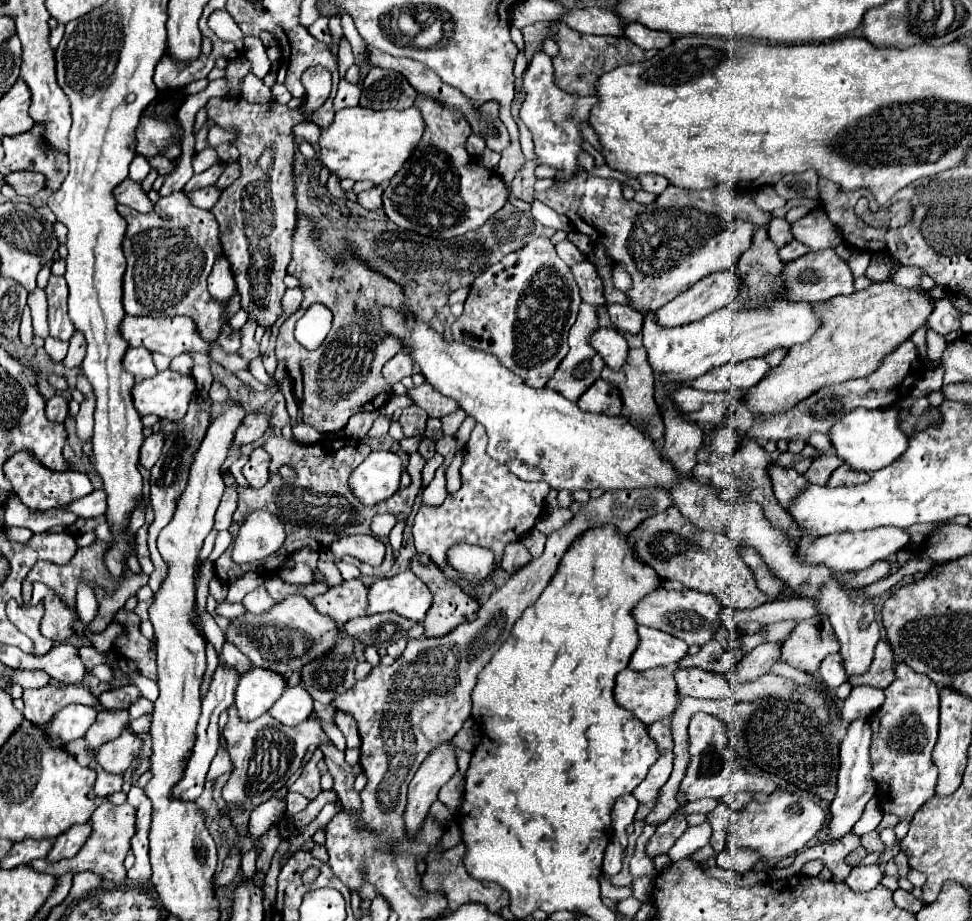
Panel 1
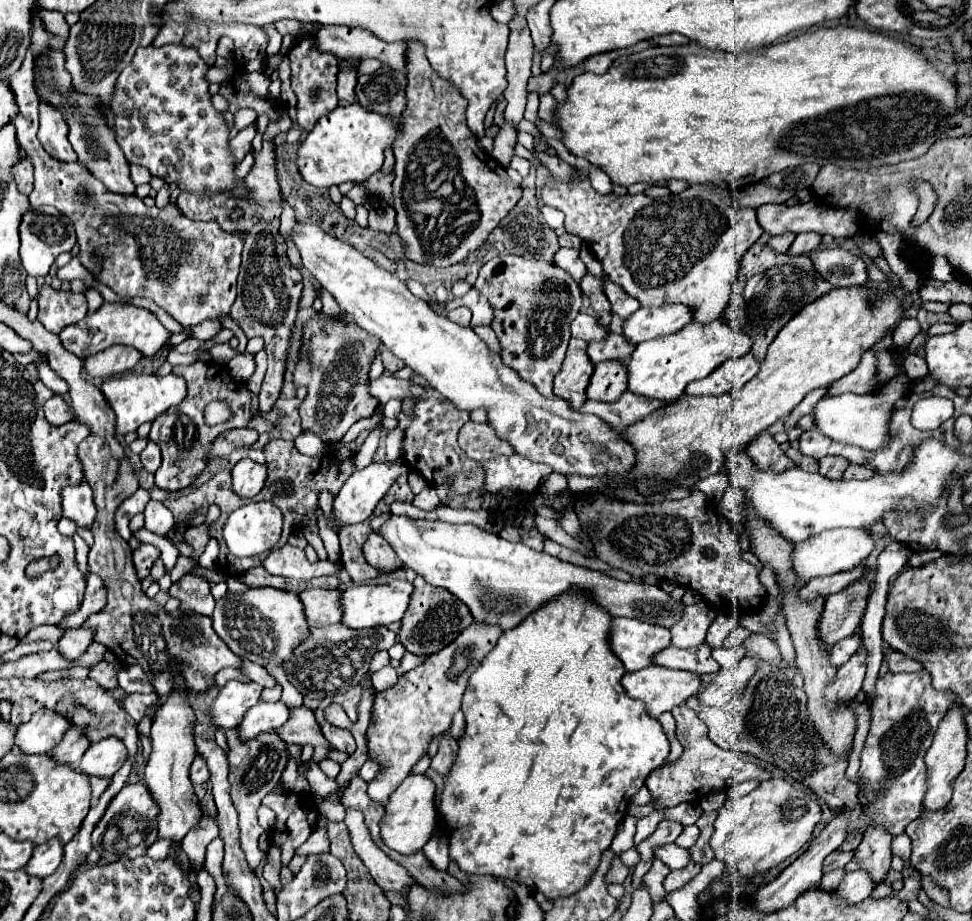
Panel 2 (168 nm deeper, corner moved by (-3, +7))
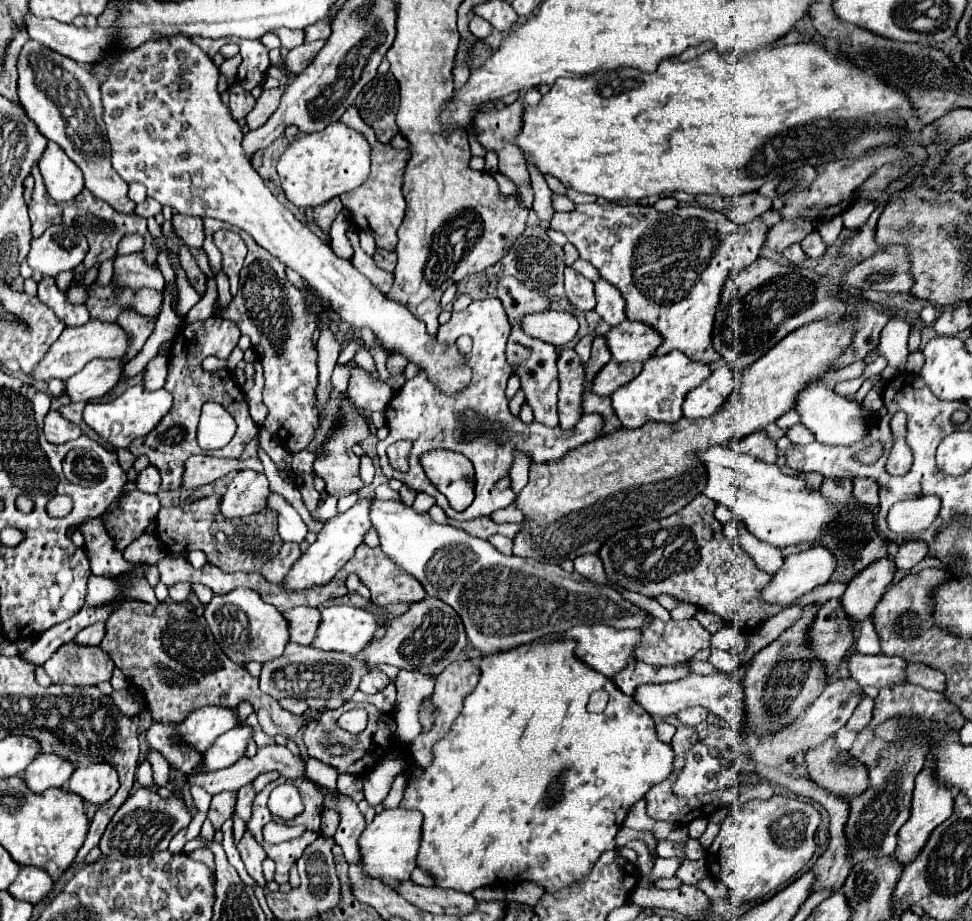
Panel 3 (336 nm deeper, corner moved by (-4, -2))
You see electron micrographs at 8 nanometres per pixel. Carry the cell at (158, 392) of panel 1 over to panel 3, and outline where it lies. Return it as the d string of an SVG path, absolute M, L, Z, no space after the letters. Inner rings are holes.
M137 384L127 388L119 398L111 402L87 404L83 410L83 420L105 442L113 444L115 448L127 448L137 436L147 436L159 424L159 420L169 412L171 406L173 406L173 396L169 396L169 392L165 392L163 388L149 392L145 386Z

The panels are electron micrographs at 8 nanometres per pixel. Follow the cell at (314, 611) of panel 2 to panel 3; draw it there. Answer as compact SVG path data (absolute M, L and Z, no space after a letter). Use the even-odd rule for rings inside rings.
M297 606L289 612L285 612L285 618L289 620L289 632L291 632L293 642L297 642L297 644L313 642L313 636L317 636L317 624L321 624L319 608Z

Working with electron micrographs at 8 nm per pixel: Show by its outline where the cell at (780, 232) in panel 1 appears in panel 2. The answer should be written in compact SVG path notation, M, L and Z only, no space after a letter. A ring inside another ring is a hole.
M784 233L784 235L778 235L778 237L770 237L768 243L770 243L770 247L772 247L774 251L778 251L778 253L788 253L794 237L796 237L794 233Z

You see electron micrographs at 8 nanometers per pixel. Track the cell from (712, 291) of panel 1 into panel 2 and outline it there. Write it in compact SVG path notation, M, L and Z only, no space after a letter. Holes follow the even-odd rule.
M640 307L624 321L624 339L632 345L638 345L648 339L656 339L662 335L672 335L688 325L692 319L692 311L688 307Z

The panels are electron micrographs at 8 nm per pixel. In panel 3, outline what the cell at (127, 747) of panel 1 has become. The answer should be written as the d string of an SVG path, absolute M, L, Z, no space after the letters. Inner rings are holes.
M95 762L77 768L69 778L69 790L93 804L103 804L117 792L117 788L119 788L117 770L109 762Z

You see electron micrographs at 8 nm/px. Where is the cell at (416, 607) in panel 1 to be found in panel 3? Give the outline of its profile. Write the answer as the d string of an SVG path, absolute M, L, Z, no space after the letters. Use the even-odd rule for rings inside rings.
M329 604L321 608L321 626L313 646L321 650L343 650L359 654L365 650L365 644L375 638L375 632L385 624L385 612L373 612L347 604Z

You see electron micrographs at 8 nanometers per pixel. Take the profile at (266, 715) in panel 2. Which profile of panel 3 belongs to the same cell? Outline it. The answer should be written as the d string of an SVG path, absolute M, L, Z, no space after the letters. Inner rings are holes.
M241 724L215 740L215 744L203 752L201 772L213 772L235 764L235 760L245 756L249 740L253 740L255 730L249 724Z

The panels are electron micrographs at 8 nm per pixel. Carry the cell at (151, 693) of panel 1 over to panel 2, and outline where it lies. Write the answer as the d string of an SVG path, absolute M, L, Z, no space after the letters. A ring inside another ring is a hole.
M140 665L124 667L118 671L118 683L126 693L154 693L154 687L148 675L142 671Z

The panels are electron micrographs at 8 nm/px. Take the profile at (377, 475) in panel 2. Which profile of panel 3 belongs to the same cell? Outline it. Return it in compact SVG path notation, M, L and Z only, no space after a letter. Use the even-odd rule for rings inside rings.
M361 498L357 500L347 512L333 516L323 524L323 530L317 534L317 540L309 546L309 550L297 560L293 570L289 572L285 580L285 588L289 590L303 590L319 584L327 584L335 572L353 556L357 546L363 542L363 536L371 530L371 520L369 520L369 504L373 504L371 498Z

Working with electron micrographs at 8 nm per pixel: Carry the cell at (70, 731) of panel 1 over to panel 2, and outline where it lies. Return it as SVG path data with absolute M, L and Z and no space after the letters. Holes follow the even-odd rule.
M38 711L32 719L16 729L14 747L26 755L46 755L70 729L68 719L52 711Z

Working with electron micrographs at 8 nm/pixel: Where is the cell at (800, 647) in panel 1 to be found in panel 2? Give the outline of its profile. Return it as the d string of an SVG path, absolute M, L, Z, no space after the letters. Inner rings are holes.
M862 577L860 581L848 585L844 591L826 597L826 607L818 625L820 639L826 645L834 645L856 631L868 603L868 595L870 581Z

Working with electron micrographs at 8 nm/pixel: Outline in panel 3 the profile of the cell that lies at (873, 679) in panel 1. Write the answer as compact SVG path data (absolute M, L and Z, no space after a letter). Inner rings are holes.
M907 664L905 674L907 674L907 682L919 684L927 690L937 690L937 692L945 690L945 676L939 670L929 668L927 664Z

